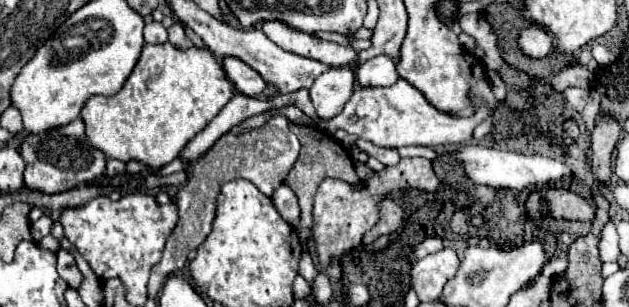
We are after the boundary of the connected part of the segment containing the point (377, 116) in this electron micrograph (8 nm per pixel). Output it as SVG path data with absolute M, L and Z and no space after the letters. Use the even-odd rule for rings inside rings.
M398 79L392 87L368 87L368 89L358 89L354 91L352 99L346 103L344 111L340 113L340 117L332 117L332 119L312 119L308 115L304 115L296 105L288 105L280 111L264 111L256 117L248 117L246 121L242 121L240 125L236 125L230 133L232 135L242 135L248 133L256 127L262 127L268 119L276 117L276 115L284 115L288 117L292 123L302 123L302 125L316 125L318 129L326 129L332 135L340 129L340 121L342 121L342 129L372 141L378 147L404 147L404 145L426 145L426 147L436 147L436 145L462 145L466 141L470 141L472 131L476 129L478 123L482 123L486 117L492 115L492 109L488 107L488 103L484 103L482 99L470 95L470 103L474 107L474 115L470 117L456 117L452 113L444 113L438 111L434 105L430 105L430 101L406 79Z

